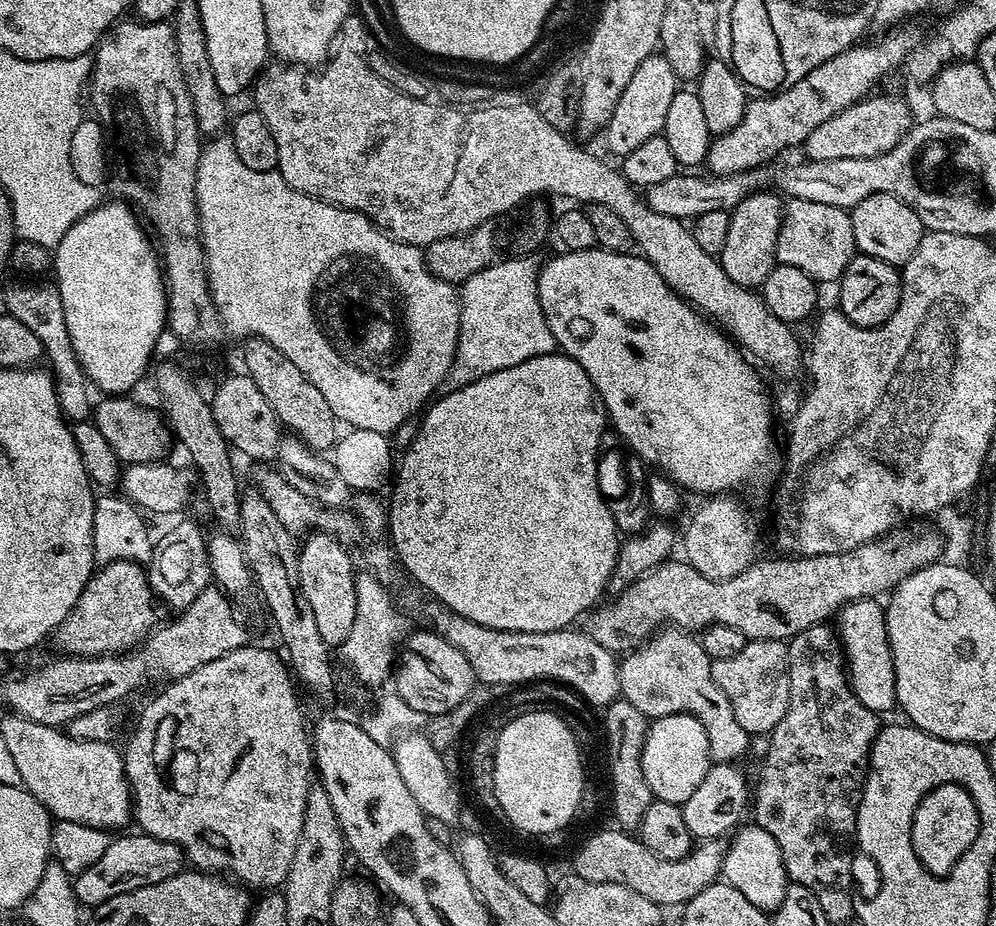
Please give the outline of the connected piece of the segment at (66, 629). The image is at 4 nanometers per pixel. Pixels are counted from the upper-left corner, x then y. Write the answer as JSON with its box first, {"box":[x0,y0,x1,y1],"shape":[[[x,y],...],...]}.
{"box":[54,559,158,656],"shape":[[[130,559],[116,560],[97,567],[86,582],[74,610],[54,633],[61,653],[69,656],[110,656],[127,652],[141,644],[157,627],[158,601],[148,582],[148,573]]]}

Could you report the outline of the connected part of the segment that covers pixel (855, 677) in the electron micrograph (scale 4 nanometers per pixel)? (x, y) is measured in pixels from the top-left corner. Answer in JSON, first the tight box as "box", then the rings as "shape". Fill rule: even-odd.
{"box":[838,599,897,714],"shape":[[[879,599],[855,600],[853,604],[841,608],[838,613],[838,635],[846,657],[848,683],[852,685],[856,700],[877,714],[885,714],[884,712],[897,707],[894,658],[884,614],[885,609]]]}

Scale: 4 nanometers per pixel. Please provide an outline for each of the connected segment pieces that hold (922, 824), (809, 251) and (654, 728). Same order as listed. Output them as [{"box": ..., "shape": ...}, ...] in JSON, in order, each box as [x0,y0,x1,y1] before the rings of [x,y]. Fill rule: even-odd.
[{"box":[911,784,980,876],"shape":[[[940,784],[924,795],[915,808],[911,842],[924,868],[933,876],[944,876],[973,844],[979,829],[980,815],[969,792],[957,784]]]},{"box":[776,199,858,281],"shape":[[[789,199],[784,204],[784,217],[778,230],[778,246],[776,247],[777,261],[786,266],[798,266],[806,274],[810,274],[813,280],[839,281],[840,275],[846,270],[858,249],[854,242],[854,226],[851,215],[845,209],[838,206],[826,206],[823,202],[806,202],[805,200]]]},{"box":[642,712,709,805],"shape":[[[679,712],[649,723],[642,750],[642,774],[646,774],[646,782],[655,799],[684,805],[686,798],[698,790],[698,782],[706,778],[709,767],[706,730],[698,718]]]}]

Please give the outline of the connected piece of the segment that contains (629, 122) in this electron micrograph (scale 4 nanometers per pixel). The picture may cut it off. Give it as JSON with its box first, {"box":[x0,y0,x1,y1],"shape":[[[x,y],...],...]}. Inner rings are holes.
{"box":[602,54,678,158],"shape":[[[662,54],[648,56],[646,62],[642,62],[638,66],[638,70],[634,70],[630,83],[626,85],[626,90],[622,90],[622,98],[618,98],[618,106],[614,106],[614,114],[610,114],[607,124],[602,129],[605,146],[617,158],[623,158],[629,156],[637,146],[642,146],[642,142],[661,135],[664,131],[664,123],[666,122],[666,114],[670,107],[670,102],[674,99],[676,91],[678,91],[678,81],[674,70],[670,70],[670,62],[666,62],[666,58]]]}

